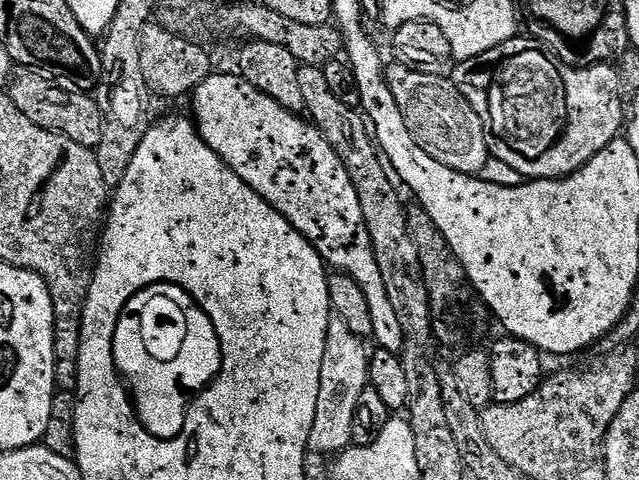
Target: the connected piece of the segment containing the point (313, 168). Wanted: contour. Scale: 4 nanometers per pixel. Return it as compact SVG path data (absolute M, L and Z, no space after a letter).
M212 73L202 85L191 95L191 117L202 140L220 159L226 163L262 200L270 203L282 217L297 230L304 239L320 253L320 259L333 271L350 276L362 288L366 296L366 304L370 304L370 320L374 320L372 338L375 345L386 352L398 355L404 353L404 333L402 323L394 313L394 304L390 304L390 296L386 292L386 284L382 281L382 268L378 268L378 260L374 256L374 248L370 240L370 232L366 228L366 220L362 216L362 204L358 200L358 192L354 188L354 180L350 180L350 172L346 172L346 164L334 152L330 140L307 117L295 110L282 108L278 100L266 96L254 84L250 84L239 73Z

